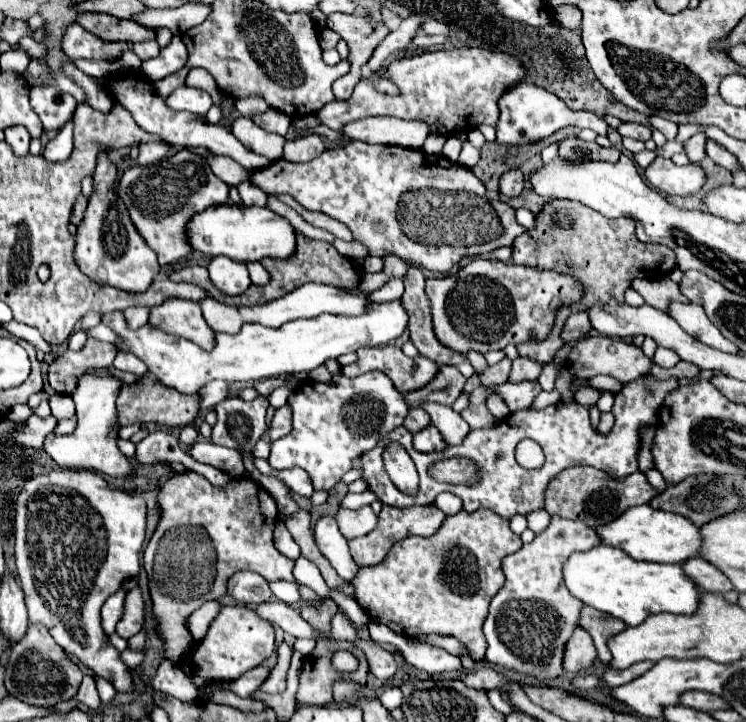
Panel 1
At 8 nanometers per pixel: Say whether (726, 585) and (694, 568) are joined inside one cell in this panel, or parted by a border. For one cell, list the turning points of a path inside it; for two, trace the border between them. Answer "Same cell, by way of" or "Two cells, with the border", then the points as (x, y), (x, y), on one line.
Same cell, by way of (714, 575)

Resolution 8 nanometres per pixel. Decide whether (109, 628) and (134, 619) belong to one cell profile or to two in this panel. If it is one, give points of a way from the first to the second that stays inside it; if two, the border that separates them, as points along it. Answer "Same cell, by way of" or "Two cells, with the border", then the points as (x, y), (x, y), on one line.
Two cells, with the border (116, 633), (116, 626), (118, 625), (118, 622), (122, 619), (122, 616), (124, 615), (125, 599), (129, 591)

